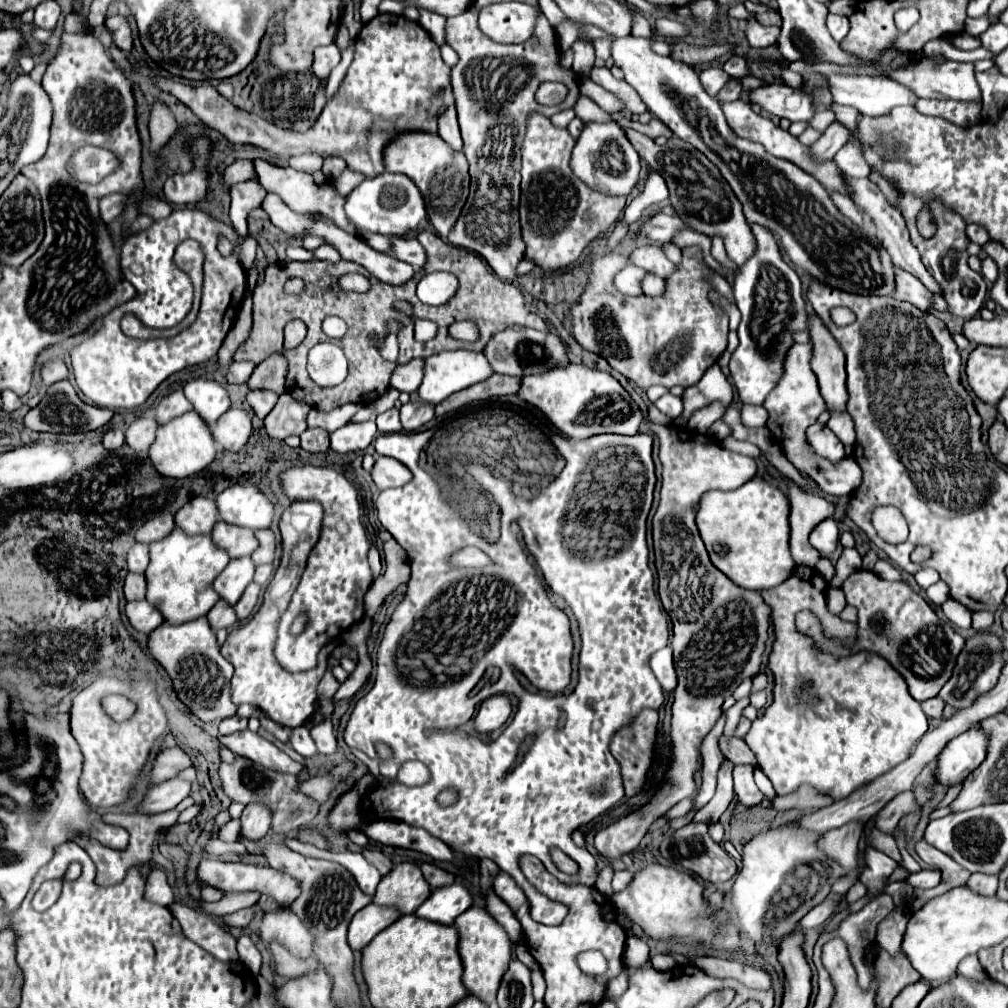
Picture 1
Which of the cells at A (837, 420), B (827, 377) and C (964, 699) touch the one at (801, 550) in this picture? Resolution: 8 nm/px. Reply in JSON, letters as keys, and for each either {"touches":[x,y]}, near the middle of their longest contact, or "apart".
{"A":"apart","B":"apart","C":"apart"}

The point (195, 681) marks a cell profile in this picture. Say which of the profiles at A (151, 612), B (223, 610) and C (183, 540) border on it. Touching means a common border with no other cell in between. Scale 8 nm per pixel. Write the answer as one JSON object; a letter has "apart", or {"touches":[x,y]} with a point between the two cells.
{"A":{"touches":[156,627]},"B":{"touches":[209,624]},"C":{"touches":[184,621]}}

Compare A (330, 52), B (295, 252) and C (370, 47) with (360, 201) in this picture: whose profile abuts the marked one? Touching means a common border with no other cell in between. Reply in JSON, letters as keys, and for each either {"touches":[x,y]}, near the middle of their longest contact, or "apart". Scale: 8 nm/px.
{"A":"apart","B":"apart","C":{"touches":[375,176]}}

